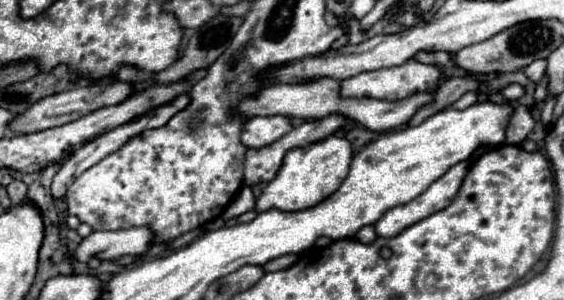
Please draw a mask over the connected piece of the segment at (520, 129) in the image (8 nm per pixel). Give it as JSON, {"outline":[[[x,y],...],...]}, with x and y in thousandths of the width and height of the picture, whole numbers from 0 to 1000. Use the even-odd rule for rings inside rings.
{"outline":[[[908,340],[908,353],[911,353],[911,387],[908,387],[901,433],[897,433],[897,480],[926,473],[947,427],[947,393],[943,393],[940,360],[922,353],[918,340]]]}

